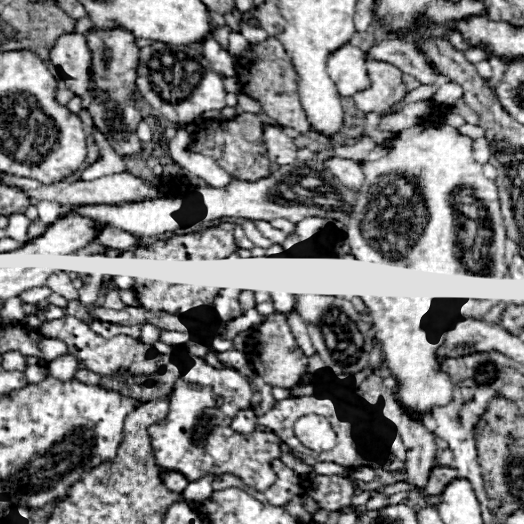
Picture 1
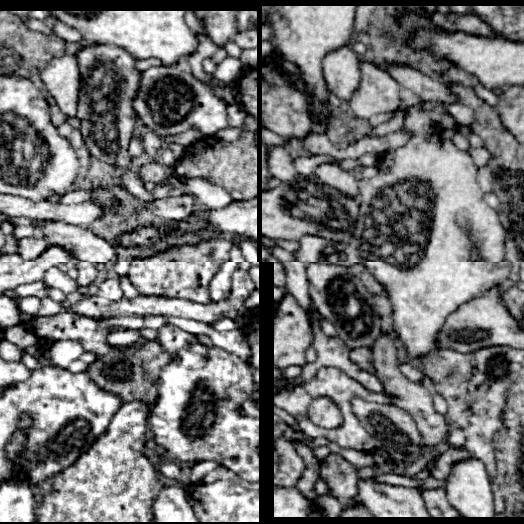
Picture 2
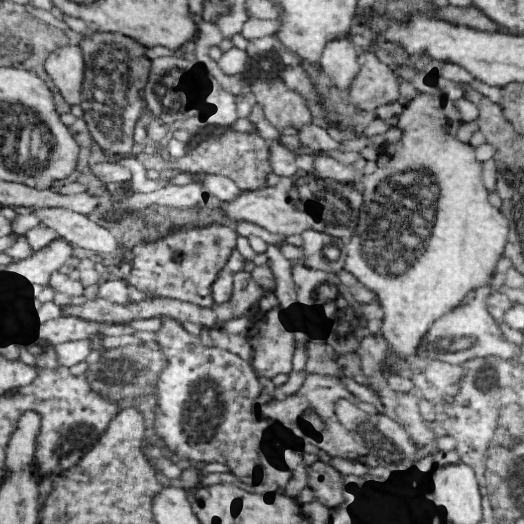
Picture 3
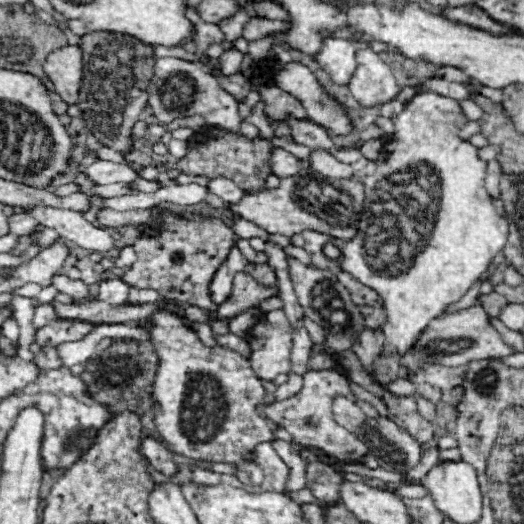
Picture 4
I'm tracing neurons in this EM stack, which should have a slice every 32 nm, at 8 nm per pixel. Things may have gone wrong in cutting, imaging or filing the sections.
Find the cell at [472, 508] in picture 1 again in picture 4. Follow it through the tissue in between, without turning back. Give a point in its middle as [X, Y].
[454, 486]

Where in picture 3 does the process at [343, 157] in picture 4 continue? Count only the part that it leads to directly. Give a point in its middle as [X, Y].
[348, 158]

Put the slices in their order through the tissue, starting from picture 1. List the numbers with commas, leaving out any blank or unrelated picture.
1, 2, 3, 4

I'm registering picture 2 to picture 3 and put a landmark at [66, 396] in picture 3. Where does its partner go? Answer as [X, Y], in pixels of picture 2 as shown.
[63, 394]

